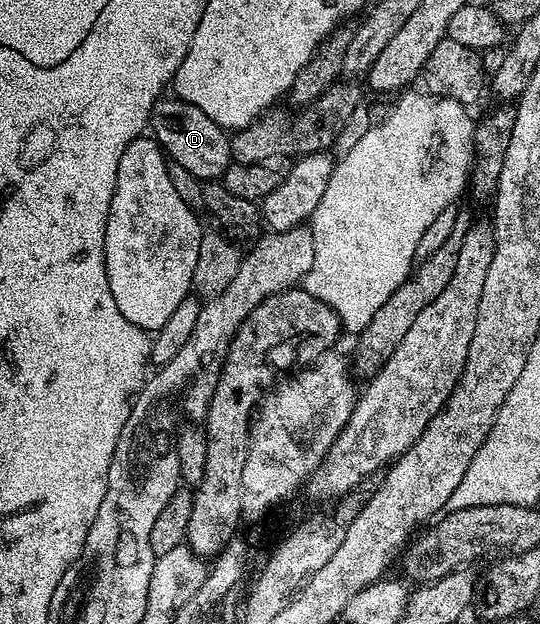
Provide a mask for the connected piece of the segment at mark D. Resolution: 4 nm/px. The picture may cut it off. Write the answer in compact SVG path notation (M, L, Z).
M179 98L159 99L151 110L150 130L152 136L163 149L166 156L174 163L180 164L199 181L221 179L227 167L232 163L230 157L230 140L227 131L215 124L200 108Z

